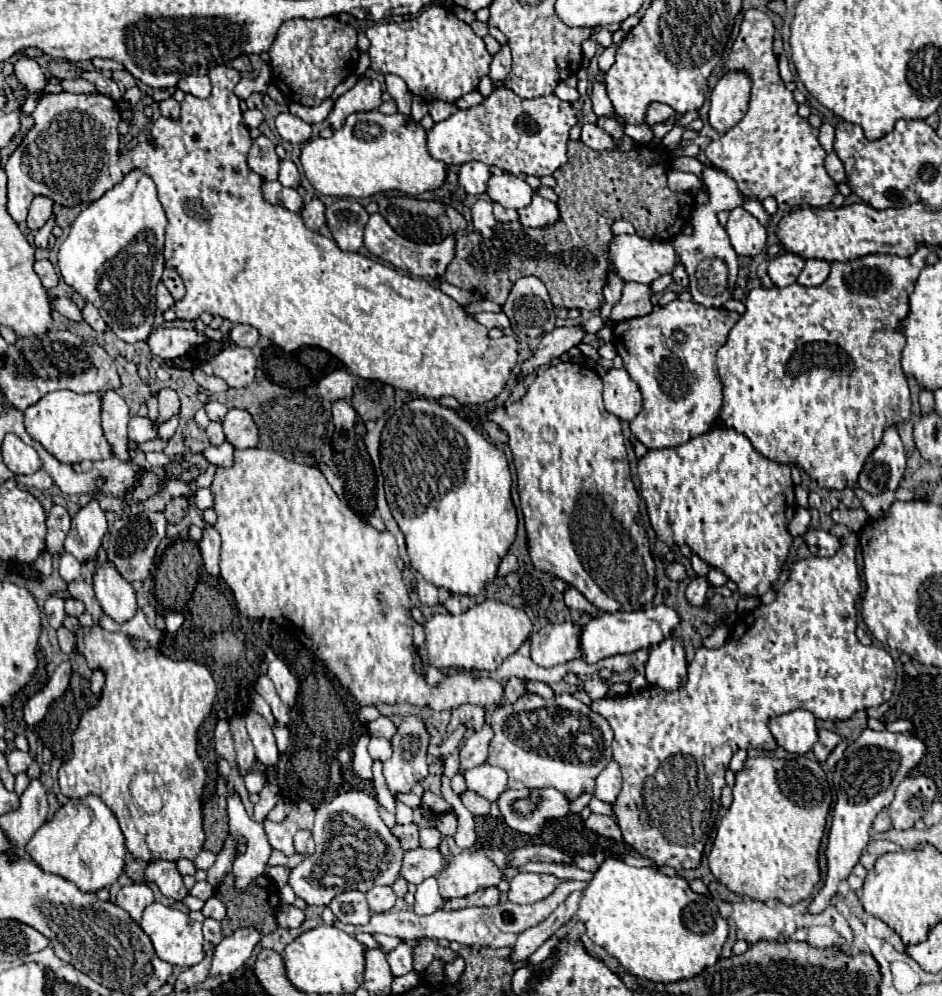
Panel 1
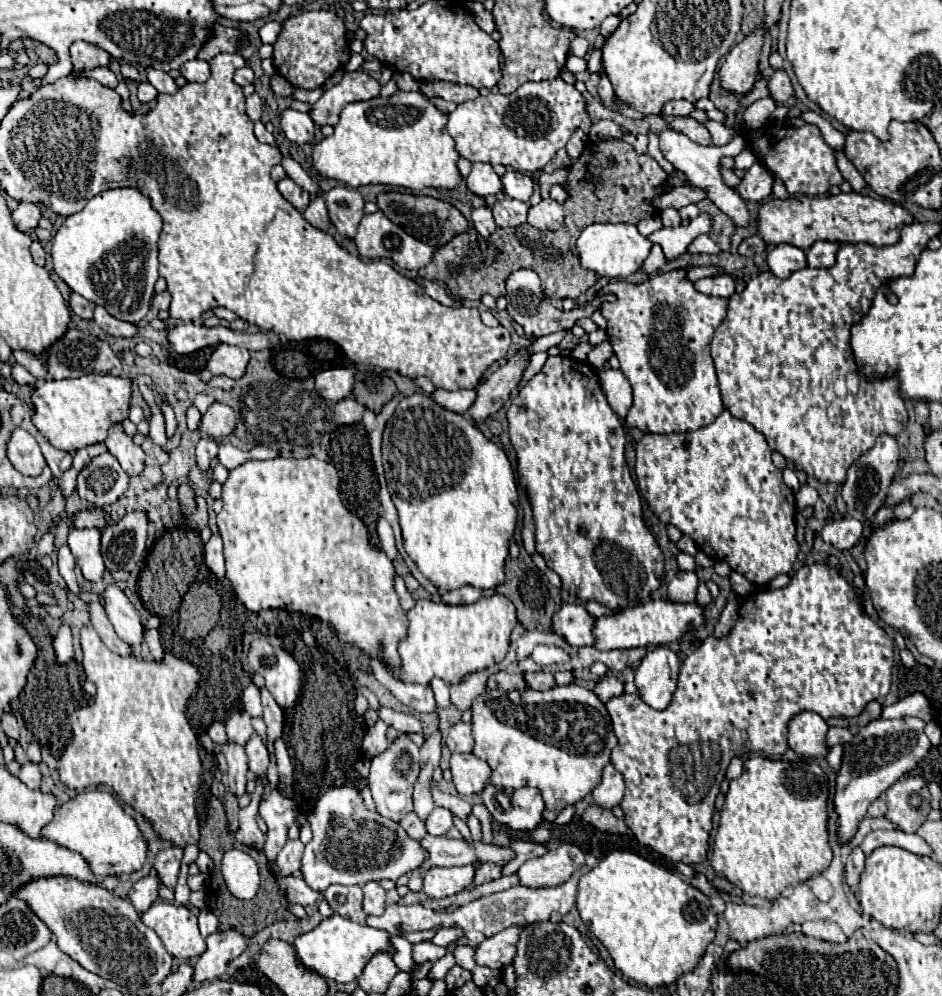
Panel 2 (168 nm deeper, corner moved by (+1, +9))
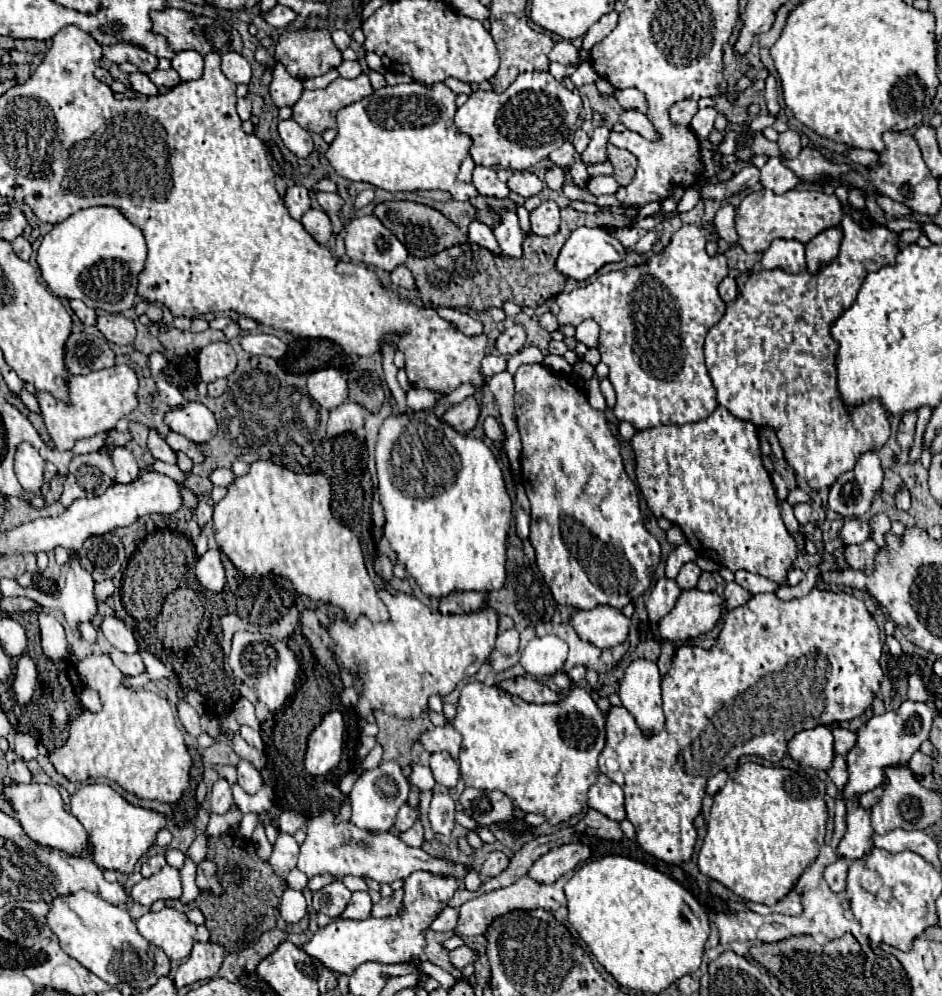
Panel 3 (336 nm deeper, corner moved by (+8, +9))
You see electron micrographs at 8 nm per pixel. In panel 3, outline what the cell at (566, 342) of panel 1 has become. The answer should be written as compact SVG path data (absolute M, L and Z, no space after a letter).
M468 396L464 402L454 404L452 408L448 408L442 416L442 420L450 426L454 426L460 434L470 432L480 416L480 400L476 396Z

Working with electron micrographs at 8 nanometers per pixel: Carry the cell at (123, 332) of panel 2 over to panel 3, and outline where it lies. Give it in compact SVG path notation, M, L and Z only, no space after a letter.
M100 314L96 326L108 342L119 346L132 344L136 337L134 322L120 314Z

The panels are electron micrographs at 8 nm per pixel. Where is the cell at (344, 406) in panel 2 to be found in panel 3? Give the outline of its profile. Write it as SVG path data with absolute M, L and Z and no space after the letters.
M344 402L338 408L330 410L328 420L328 436L336 436L342 432L356 432L362 428L362 416L364 408L356 402Z

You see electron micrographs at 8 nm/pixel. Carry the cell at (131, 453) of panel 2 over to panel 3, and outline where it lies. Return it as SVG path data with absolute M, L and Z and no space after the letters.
M118 446L112 452L112 460L114 460L114 466L116 466L116 482L128 484L128 482L138 478L140 468L138 468L138 462L136 462L136 458L134 458L130 448Z

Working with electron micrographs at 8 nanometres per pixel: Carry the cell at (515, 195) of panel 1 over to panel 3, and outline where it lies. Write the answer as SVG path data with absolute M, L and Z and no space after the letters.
M522 170L522 172L512 174L512 178L508 180L508 188L520 194L522 198L530 198L542 190L542 180L530 170Z

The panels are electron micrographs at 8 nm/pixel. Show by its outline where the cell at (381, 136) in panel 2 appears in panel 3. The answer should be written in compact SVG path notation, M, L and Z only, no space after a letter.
M418 82L384 86L374 94L344 106L338 112L338 134L326 150L326 160L336 170L338 176L352 182L368 182L376 188L398 192L398 190L446 190L454 200L470 200L478 196L476 188L470 184L458 182L458 168L468 156L470 138L456 132L454 114L456 114L456 96L442 82L434 88L424 88Z

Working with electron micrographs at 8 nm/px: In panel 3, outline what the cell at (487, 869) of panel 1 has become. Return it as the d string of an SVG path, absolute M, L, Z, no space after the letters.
M412 872L408 880L404 880L404 908L400 916L390 918L366 918L366 920L348 920L336 918L324 928L318 928L314 936L302 946L302 950L320 960L334 974L350 976L364 962L382 962L382 964L398 964L416 960L424 952L424 932L436 914L446 908L448 900L458 890L460 880L454 876L438 876L434 872Z

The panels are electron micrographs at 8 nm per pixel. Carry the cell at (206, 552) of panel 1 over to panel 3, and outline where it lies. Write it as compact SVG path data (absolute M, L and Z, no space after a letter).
M208 550L196 562L196 578L210 592L220 592L224 588L224 566L220 562L218 550Z

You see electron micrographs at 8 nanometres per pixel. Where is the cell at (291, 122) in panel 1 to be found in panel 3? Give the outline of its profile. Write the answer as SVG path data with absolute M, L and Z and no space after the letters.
M292 118L288 120L280 120L278 124L278 132L282 142L286 144L286 148L290 152L294 152L300 158L306 158L312 152L312 136L308 130L304 130L298 122L294 122Z

